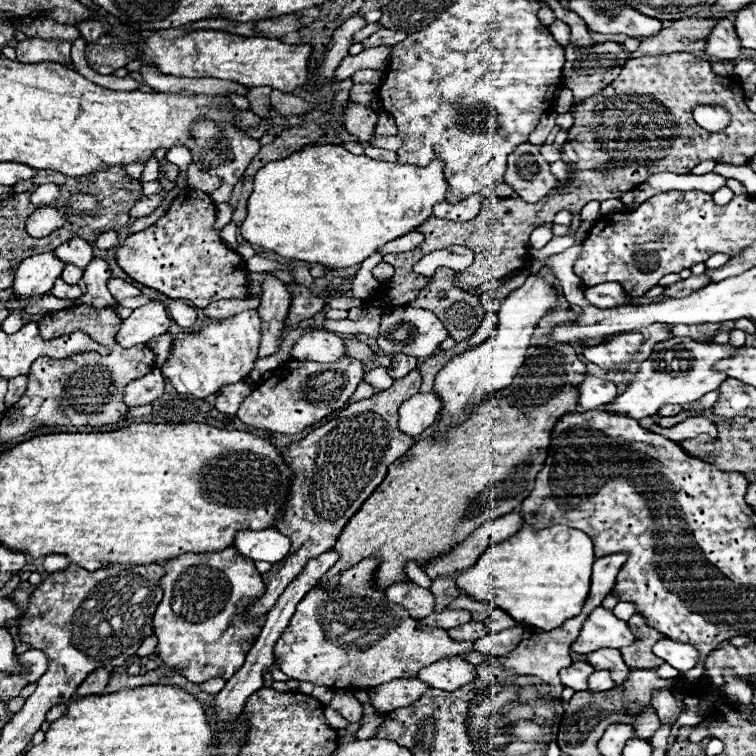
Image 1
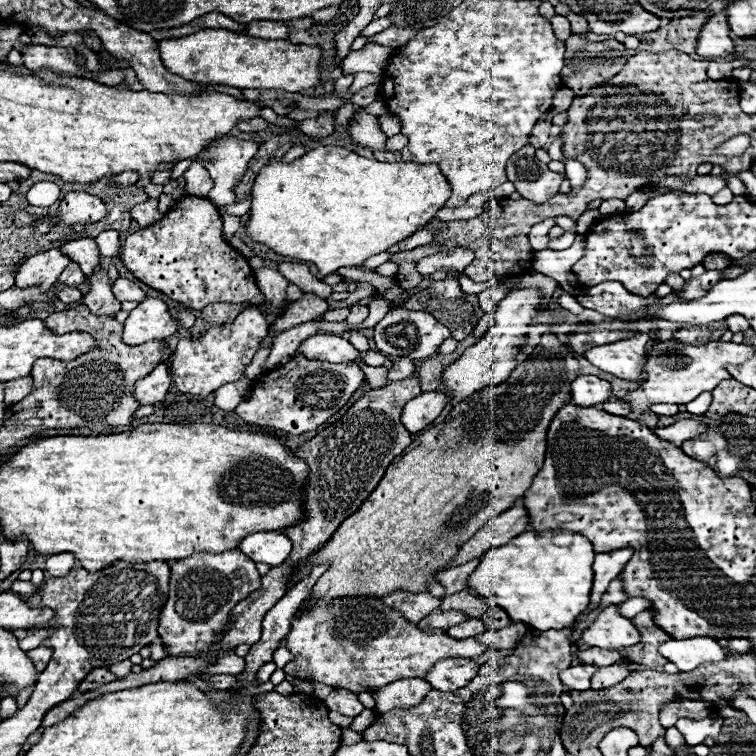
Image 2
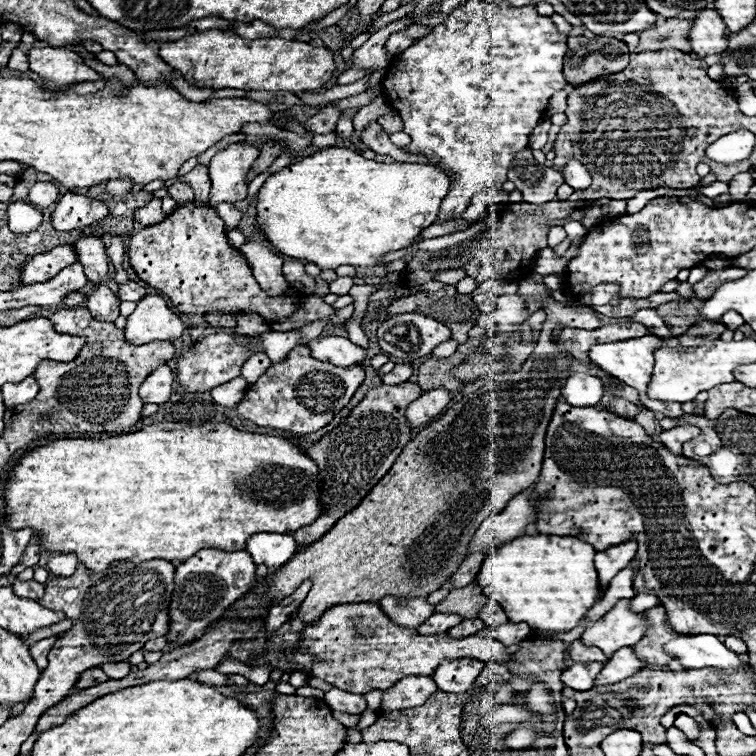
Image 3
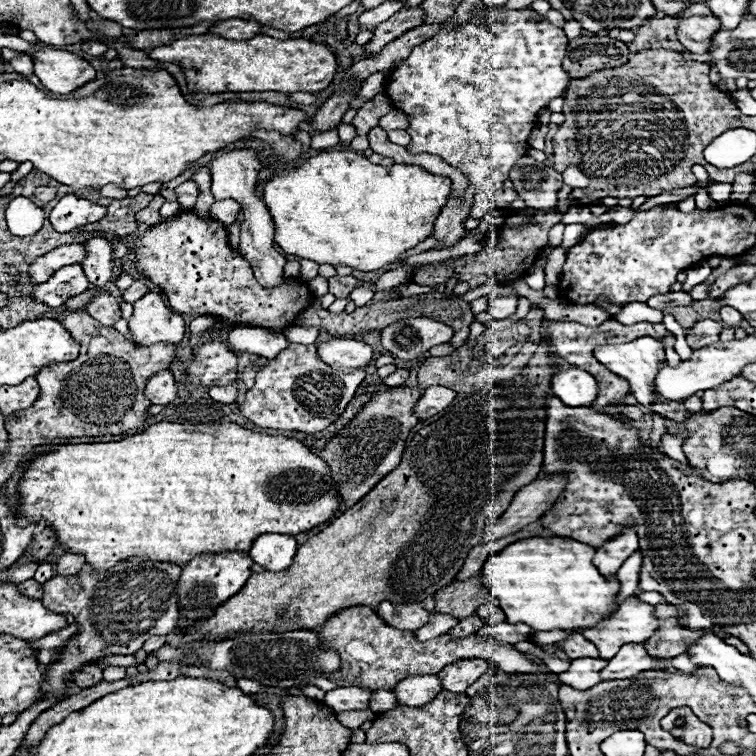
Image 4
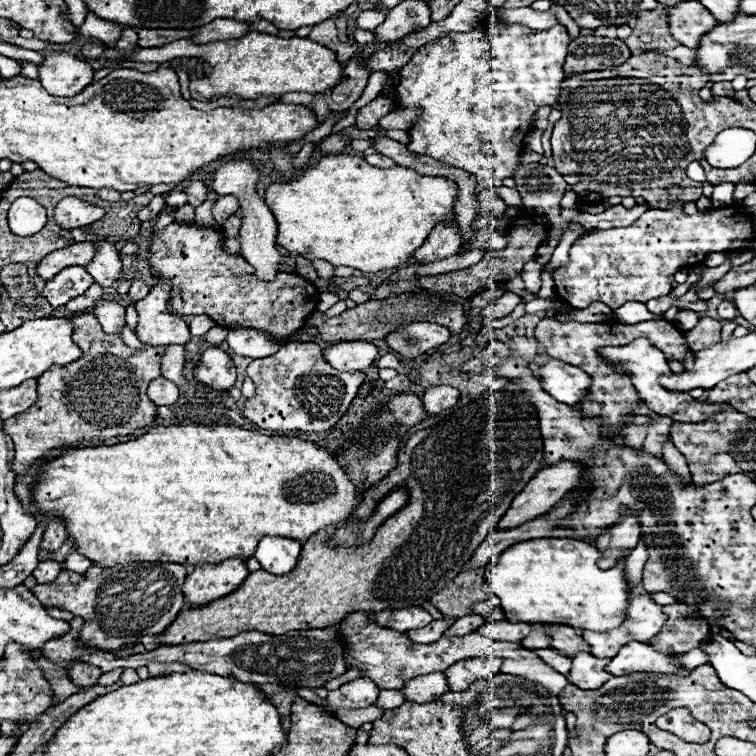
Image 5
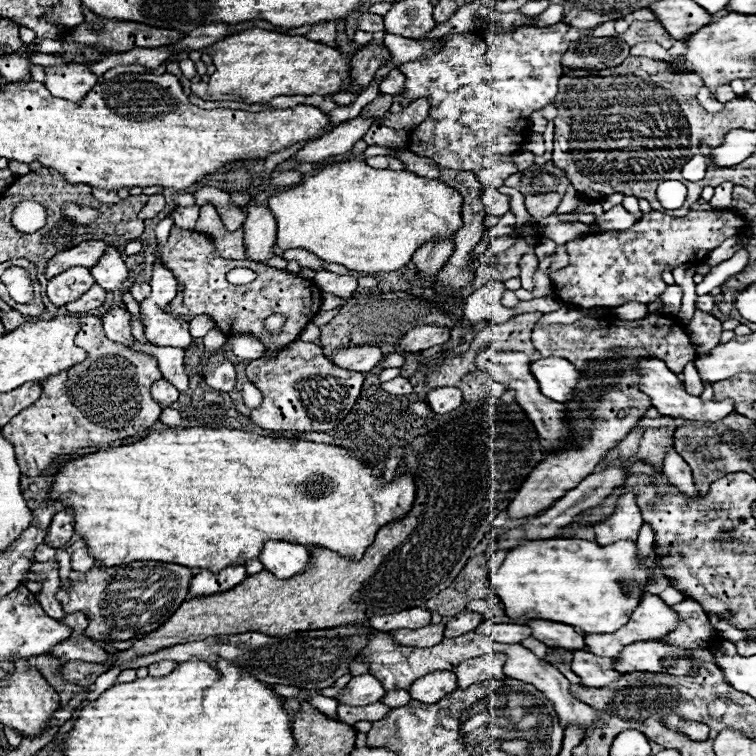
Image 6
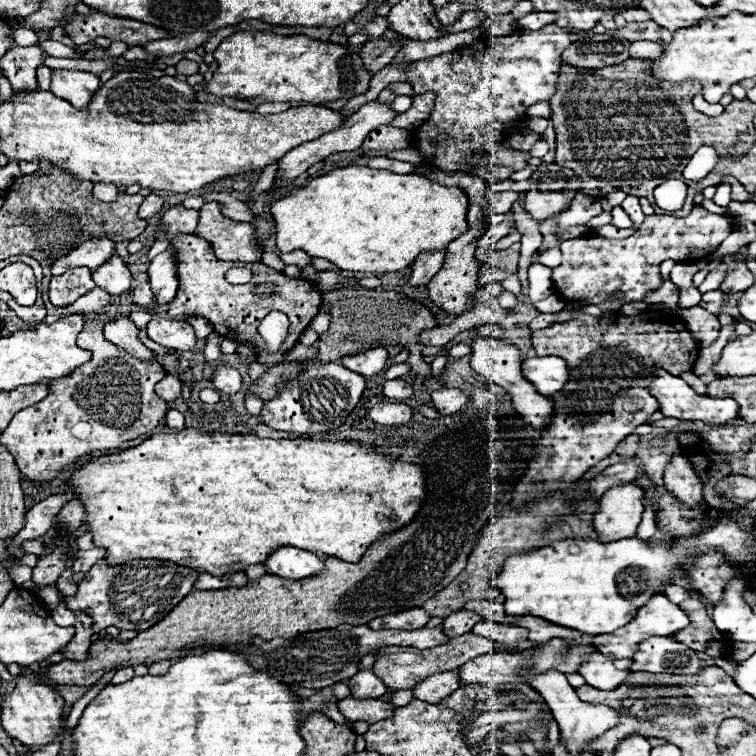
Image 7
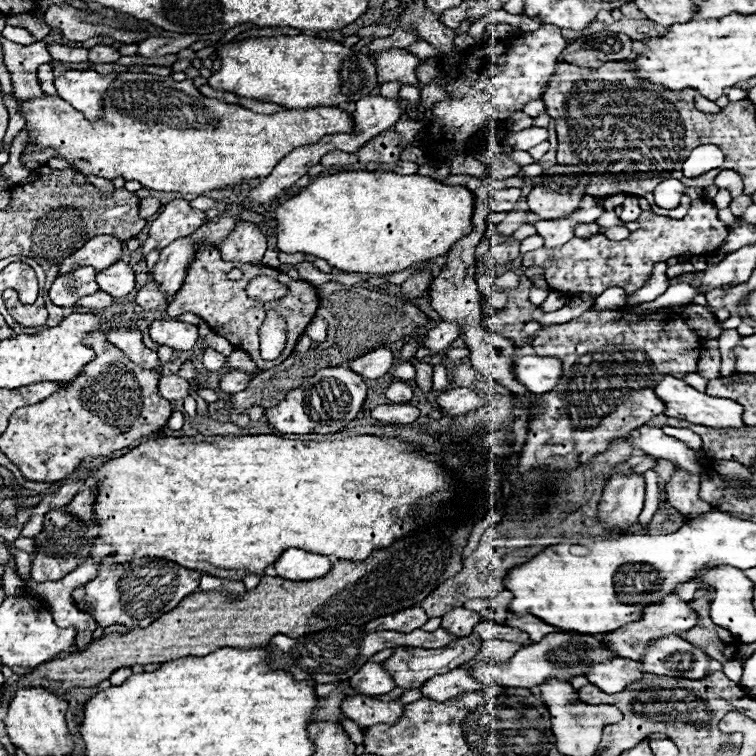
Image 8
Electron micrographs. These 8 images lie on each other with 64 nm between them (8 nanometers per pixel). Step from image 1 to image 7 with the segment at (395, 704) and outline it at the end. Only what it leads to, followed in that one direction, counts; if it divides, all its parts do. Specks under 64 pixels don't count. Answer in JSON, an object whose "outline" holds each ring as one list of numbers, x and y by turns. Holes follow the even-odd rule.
{"outline":[[460,670,438,672,438,674,428,676,414,688,414,698,436,704,436,702,444,700,446,696,450,696,458,688,460,688]]}

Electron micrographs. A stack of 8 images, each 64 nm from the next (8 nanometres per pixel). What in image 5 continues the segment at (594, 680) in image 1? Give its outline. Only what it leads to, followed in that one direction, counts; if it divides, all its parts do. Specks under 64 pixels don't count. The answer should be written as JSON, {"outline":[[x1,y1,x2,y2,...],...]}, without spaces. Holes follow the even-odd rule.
{"outline":[[628,642,606,666,606,672,612,676,626,676,632,672,680,674,680,670,684,670,680,666,680,654,664,654,646,642]]}

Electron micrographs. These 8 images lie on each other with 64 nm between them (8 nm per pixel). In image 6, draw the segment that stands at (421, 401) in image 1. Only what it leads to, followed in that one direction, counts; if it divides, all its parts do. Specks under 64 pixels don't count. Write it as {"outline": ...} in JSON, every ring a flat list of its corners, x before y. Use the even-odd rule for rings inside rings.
{"outline":[[444,386,444,388,434,388,428,392,428,398,426,402,430,404,430,408,436,412,436,414,448,414,452,410,456,410,464,398,462,398,462,392,458,388,450,388,450,386]]}

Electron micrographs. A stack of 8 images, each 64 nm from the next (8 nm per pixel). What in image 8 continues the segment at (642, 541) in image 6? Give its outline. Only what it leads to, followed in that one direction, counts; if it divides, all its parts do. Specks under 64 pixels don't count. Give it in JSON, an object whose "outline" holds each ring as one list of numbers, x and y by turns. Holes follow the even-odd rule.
{"outline":[[646,472,646,504,644,510,640,514,640,522,642,524,650,524,652,516,658,510,658,474,656,472]]}

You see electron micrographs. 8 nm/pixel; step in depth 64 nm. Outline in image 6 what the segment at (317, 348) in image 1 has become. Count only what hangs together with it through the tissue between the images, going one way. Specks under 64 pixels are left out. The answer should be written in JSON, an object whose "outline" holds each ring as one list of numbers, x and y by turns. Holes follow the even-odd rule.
{"outline":[[376,346,342,348,334,356,330,356,330,360,336,366,352,370,352,372,362,372,362,374,368,374,370,370,374,370,382,362,382,358,384,358,384,354]]}

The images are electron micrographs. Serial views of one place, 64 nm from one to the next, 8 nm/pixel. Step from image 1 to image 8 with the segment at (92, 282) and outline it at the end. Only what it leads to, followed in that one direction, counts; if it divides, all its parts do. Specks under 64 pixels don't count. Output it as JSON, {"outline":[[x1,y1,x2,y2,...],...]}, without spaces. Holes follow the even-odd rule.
{"outline":[[120,328,120,330,108,330,106,338,120,348,134,364,138,364,140,368,148,368,148,370,160,370,160,360,156,356,156,352,148,350,142,342,142,334,136,330,128,330,128,328]]}

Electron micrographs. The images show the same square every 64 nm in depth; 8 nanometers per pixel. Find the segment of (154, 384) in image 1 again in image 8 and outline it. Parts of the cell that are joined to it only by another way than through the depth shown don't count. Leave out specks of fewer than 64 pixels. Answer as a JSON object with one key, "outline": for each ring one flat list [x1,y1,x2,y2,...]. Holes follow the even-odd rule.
{"outline":[[172,374,172,376,162,376,158,384,158,392,166,400,182,400,190,394,190,384,186,378]]}

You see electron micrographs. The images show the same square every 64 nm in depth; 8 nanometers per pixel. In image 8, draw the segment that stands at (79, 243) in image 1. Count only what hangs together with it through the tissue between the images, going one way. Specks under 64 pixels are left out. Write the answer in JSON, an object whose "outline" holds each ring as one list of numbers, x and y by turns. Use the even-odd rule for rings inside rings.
{"outline":[[116,262,112,268,106,268,96,274,96,282,102,292,108,292,112,298,124,298,134,290,134,270,126,262]]}

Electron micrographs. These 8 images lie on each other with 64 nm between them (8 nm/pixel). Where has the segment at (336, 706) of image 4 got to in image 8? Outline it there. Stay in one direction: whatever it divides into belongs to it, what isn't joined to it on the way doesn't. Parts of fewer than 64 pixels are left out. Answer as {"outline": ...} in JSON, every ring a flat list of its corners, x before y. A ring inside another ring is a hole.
{"outline":[[368,662,350,678,350,686,358,694,380,696,380,694,388,694,390,690,394,690,396,684,390,672,382,666,382,662]]}

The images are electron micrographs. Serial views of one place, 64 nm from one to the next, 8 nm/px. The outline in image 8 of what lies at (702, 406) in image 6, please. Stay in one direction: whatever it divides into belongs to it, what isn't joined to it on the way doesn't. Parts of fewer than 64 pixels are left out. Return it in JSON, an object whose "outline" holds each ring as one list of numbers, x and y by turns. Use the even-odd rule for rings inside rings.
{"outline":[[664,376,664,380,656,386,656,394,658,394,660,400,664,400,664,404,666,404,664,414,670,416,670,418,680,418,680,420,688,420,692,424,710,426,710,428,736,428,736,430,744,428,742,406,740,404,736,404,734,400,726,400,726,398,708,396,704,392,698,392,680,378]]}

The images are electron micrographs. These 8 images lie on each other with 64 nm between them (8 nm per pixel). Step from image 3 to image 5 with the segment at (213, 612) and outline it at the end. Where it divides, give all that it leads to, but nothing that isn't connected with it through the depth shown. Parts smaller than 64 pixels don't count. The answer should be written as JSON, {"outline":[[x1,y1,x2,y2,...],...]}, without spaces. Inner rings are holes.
{"outline":[[224,560,222,564,196,564,194,572,186,576,184,598,186,604,202,606,220,596,234,592,248,576,244,560]]}

